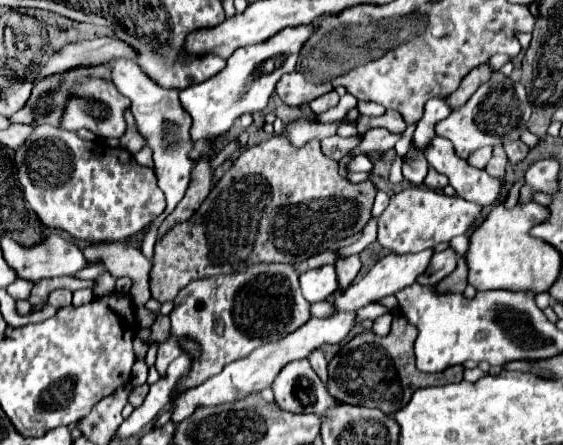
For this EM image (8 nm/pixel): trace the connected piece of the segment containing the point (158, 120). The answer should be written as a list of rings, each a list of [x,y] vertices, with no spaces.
[[[109,60],[105,66],[111,68],[111,82],[117,86],[117,90],[131,100],[131,112],[137,120],[139,132],[145,136],[147,146],[153,150],[153,160],[155,160],[155,174],[159,188],[163,190],[166,200],[166,208],[161,216],[151,222],[151,228],[144,237],[141,252],[153,263],[153,248],[156,243],[157,232],[163,220],[173,212],[173,208],[183,200],[185,190],[189,186],[191,170],[193,170],[193,160],[189,160],[189,150],[193,148],[193,142],[189,138],[189,128],[191,128],[191,118],[189,114],[181,108],[177,90],[165,90],[157,86],[153,80],[149,80],[143,70],[133,62],[133,60]]]

